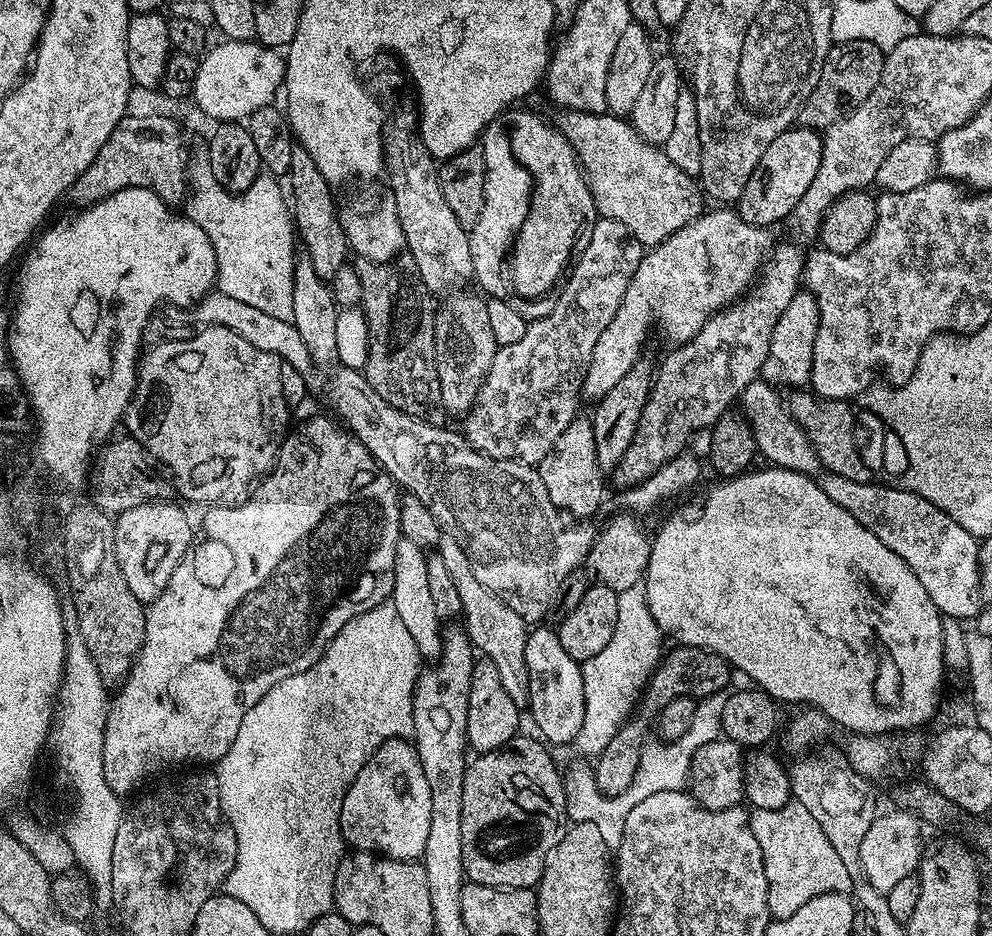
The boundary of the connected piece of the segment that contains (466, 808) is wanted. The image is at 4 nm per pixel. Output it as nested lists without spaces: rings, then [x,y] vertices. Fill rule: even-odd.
[[[518,734],[498,750],[477,755],[476,761],[467,765],[462,782],[462,866],[471,883],[491,888],[535,889],[550,850],[562,842],[570,827],[561,769],[556,769],[549,749],[535,735],[524,735]]]

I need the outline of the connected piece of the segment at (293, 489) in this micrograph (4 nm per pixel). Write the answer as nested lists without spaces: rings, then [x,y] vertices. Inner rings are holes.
[[[312,416],[309,420],[302,421],[297,428],[295,425],[295,427],[291,429],[290,434],[285,435],[284,443],[280,446],[280,454],[276,458],[276,463],[272,465],[271,472],[267,473],[267,475],[251,489],[250,494],[245,495],[243,499],[237,503],[227,506],[212,506],[205,511],[208,513],[205,514],[204,521],[198,524],[198,535],[195,537],[192,547],[189,548],[188,553],[184,555],[182,562],[178,562],[174,574],[170,574],[170,580],[166,582],[166,586],[162,590],[159,598],[157,598],[154,603],[147,605],[146,615],[144,617],[144,641],[140,647],[140,652],[136,655],[135,662],[132,663],[132,669],[129,670],[127,676],[124,677],[122,683],[119,685],[119,688],[121,687],[120,693],[118,693],[117,696],[113,695],[108,705],[108,717],[104,722],[104,777],[110,786],[110,790],[114,790],[117,794],[132,792],[143,780],[150,779],[155,772],[160,772],[163,768],[172,768],[175,764],[192,764],[188,766],[196,766],[199,765],[196,763],[201,760],[201,762],[204,763],[201,765],[215,765],[226,754],[226,750],[230,750],[230,742],[234,742],[234,734],[238,734],[238,726],[242,726],[242,718],[246,714],[246,710],[254,707],[258,702],[258,698],[262,698],[262,694],[266,694],[275,684],[282,682],[282,678],[290,678],[294,674],[313,668],[318,662],[318,658],[322,658],[322,654],[328,649],[328,643],[340,633],[342,626],[346,626],[346,622],[358,618],[358,614],[366,614],[366,610],[370,610],[375,604],[385,603],[385,601],[391,597],[392,587],[394,586],[394,554],[396,553],[396,541],[400,530],[401,495],[398,491],[396,492],[397,485],[394,483],[392,477],[376,463],[374,457],[360,445],[360,441],[349,435],[339,423],[336,424],[327,420],[324,416]]]

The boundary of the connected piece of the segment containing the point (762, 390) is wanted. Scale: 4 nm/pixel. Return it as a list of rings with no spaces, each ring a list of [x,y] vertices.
[[[758,378],[746,386],[738,401],[742,415],[750,422],[750,431],[754,434],[756,451],[765,456],[769,465],[785,468],[791,472],[801,472],[804,476],[815,477],[821,471],[818,454],[810,446],[806,434],[798,426],[788,410],[788,405],[777,389],[767,380]]]

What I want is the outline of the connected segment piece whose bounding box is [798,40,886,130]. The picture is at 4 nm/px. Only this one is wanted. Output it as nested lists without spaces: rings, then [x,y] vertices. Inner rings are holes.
[[[851,40],[829,48],[822,66],[822,74],[818,78],[818,86],[800,107],[799,123],[805,128],[823,130],[848,115],[862,102],[866,102],[866,98],[870,98],[874,86],[878,86],[882,78],[885,55],[885,49],[865,40]]]

